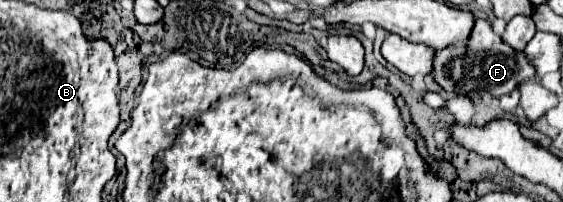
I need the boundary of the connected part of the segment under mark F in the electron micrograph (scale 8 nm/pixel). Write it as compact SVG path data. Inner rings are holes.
M487 19L475 21L471 39L465 49L467 51L445 51L443 49L435 53L435 61L433 61L435 81L449 93L457 93L465 97L483 97L483 95L501 97L505 93L511 93L523 81L529 81L535 77L535 69L531 69L527 55L503 43L503 39L497 33L493 33Z

